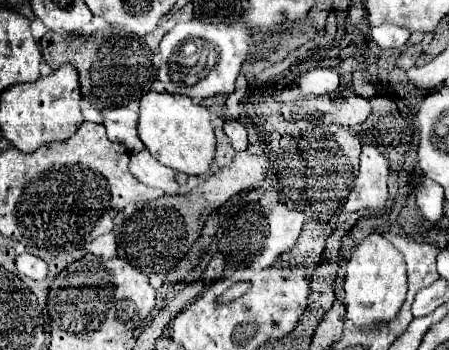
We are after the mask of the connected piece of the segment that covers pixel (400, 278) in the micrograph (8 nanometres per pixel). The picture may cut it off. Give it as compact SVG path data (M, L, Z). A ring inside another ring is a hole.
M378 232L366 236L356 250L352 252L346 278L344 278L344 292L346 292L346 316L356 326L370 326L378 322L388 322L396 318L404 296L406 296L406 266L404 256Z

